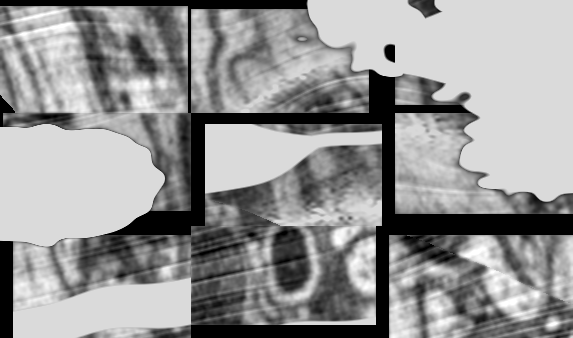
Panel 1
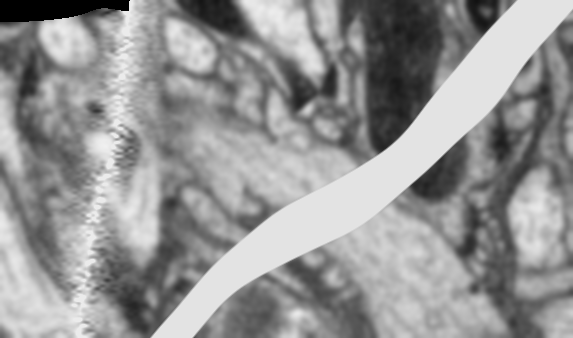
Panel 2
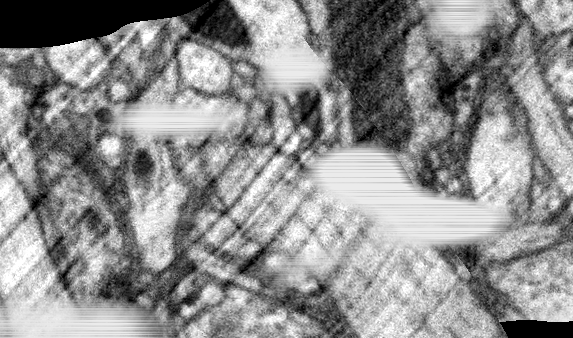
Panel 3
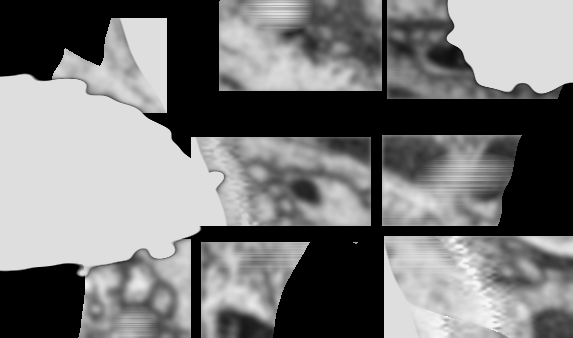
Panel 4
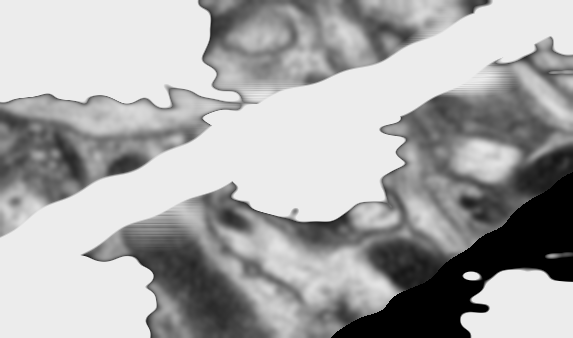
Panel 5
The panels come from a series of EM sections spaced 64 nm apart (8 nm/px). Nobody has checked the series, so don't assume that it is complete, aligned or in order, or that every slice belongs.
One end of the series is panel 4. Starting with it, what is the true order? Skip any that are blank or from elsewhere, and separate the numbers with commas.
4, 5, 1, 3, 2

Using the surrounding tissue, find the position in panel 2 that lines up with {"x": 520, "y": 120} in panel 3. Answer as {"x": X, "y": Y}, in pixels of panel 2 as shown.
{"x": 564, "y": 171}

